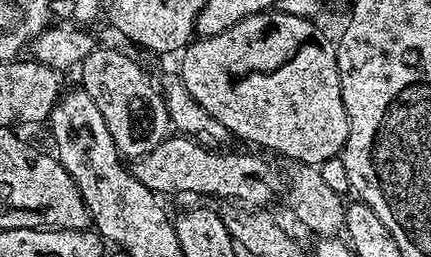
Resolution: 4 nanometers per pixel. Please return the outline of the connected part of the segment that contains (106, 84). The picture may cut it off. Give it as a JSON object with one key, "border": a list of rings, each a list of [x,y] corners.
{"border":[[[92,48],[90,55],[81,62],[83,81],[81,88],[97,103],[97,111],[113,135],[119,156],[134,159],[149,155],[169,135],[171,120],[162,92],[151,82],[151,77],[130,57],[119,49]]]}

